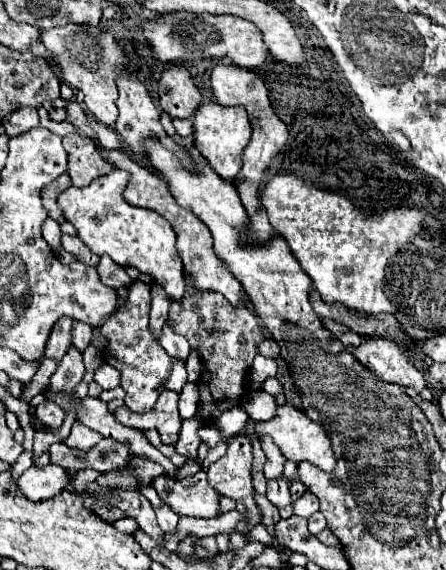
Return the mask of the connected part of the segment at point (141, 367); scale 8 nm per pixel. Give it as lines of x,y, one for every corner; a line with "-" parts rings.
134,281
128,289
128,299
116,307
116,311
110,315
110,319
102,327
102,335
108,339
108,349
104,353
106,363
116,367
122,373
122,389
126,391
124,403
136,411
144,413
154,407
160,391
178,391
186,383
186,371
184,361
172,359
160,343
156,343
148,331
148,307
150,307
150,295
148,285
142,281

